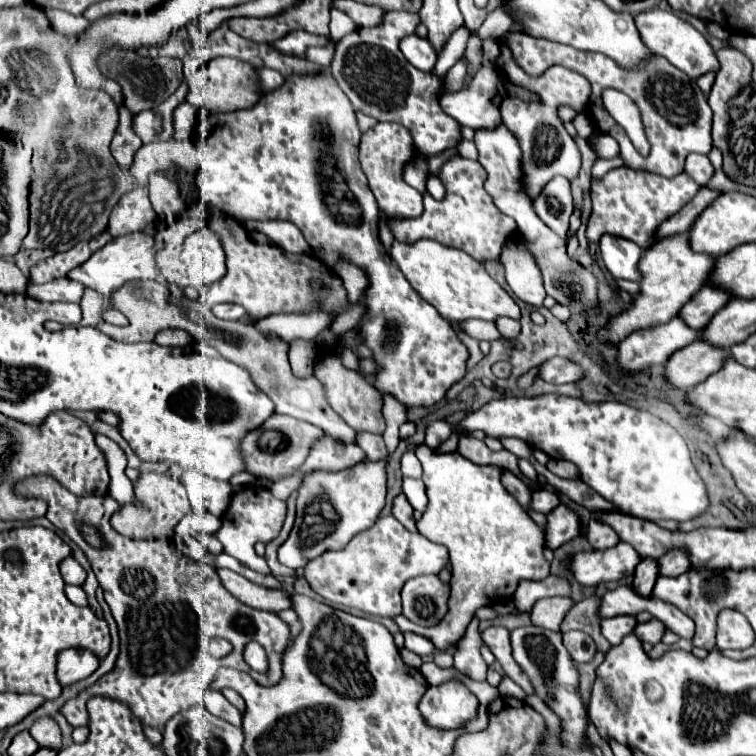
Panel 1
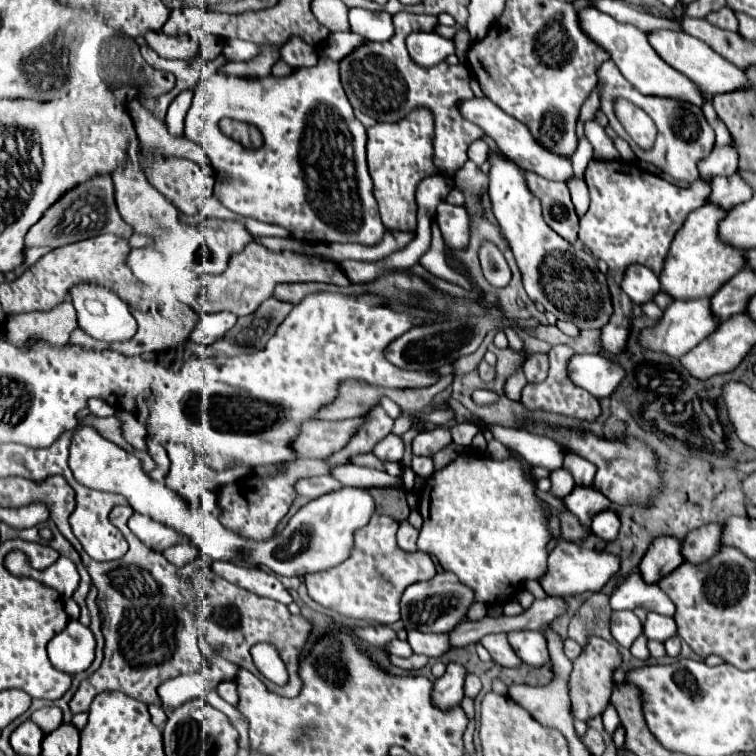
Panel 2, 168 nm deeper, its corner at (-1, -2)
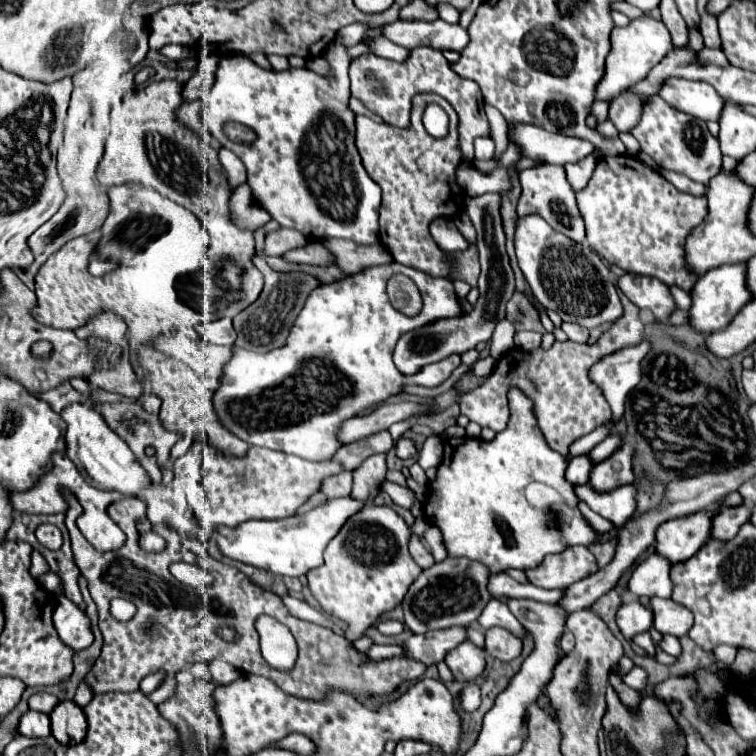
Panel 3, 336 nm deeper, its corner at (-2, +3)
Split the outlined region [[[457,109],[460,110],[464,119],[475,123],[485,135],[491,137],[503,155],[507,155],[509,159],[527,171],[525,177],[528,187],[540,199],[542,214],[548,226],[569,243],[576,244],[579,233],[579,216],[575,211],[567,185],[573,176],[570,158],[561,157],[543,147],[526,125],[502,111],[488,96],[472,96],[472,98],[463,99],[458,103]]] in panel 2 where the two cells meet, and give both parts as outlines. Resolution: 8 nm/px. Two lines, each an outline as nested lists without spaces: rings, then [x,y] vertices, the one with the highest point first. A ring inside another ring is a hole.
[[[472,96],[472,98],[463,99],[458,103],[457,109],[460,110],[464,119],[475,123],[485,135],[491,137],[503,155],[507,155],[525,171],[534,172],[534,174],[541,175],[545,179],[551,179],[551,181],[569,182],[571,180],[573,167],[570,158],[561,157],[561,155],[554,154],[543,147],[526,125],[502,111],[488,96]]]
[[[534,172],[525,174],[530,191],[540,199],[544,220],[569,243],[578,242],[579,216],[575,211],[567,182],[551,181]]]

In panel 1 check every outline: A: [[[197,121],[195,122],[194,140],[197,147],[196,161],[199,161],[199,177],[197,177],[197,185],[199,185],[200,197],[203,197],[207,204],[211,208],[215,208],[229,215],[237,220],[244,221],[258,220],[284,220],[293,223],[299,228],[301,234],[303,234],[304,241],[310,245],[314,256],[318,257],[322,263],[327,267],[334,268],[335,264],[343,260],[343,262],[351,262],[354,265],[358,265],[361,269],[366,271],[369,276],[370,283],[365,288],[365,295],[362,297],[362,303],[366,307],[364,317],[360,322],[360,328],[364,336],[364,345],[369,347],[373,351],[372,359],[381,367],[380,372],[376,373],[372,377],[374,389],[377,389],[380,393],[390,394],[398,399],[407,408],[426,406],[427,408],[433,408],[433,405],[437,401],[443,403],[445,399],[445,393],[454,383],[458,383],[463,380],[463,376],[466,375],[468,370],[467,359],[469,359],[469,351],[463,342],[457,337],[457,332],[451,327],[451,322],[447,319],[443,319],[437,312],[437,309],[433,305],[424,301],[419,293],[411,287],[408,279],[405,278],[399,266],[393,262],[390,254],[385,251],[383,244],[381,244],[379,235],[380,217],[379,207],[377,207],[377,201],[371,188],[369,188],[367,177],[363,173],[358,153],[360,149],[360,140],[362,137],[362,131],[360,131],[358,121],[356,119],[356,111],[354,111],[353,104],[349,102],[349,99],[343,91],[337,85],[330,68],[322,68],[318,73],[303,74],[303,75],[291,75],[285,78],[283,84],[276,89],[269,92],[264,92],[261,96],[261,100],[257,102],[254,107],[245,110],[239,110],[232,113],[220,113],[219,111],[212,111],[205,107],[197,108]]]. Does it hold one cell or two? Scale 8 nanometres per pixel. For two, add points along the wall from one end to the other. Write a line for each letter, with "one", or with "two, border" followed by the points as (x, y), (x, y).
A: one

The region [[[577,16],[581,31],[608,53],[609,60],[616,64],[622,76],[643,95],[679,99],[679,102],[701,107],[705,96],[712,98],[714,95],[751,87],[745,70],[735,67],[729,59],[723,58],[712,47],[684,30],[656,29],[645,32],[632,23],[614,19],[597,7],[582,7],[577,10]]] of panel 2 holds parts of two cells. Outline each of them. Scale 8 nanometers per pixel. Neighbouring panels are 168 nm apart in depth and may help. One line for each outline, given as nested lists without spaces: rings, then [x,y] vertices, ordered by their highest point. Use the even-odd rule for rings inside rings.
[[[582,7],[577,10],[578,23],[581,31],[588,39],[608,53],[609,60],[616,64],[622,76],[643,95],[655,95],[661,98],[679,99],[679,102],[689,102],[691,106],[701,107],[705,101],[697,84],[690,81],[686,75],[670,67],[650,45],[647,32],[638,29],[632,23],[623,23],[603,13],[597,7]]]
[[[656,29],[647,32],[647,39],[654,51],[670,65],[686,75],[690,81],[697,84],[703,96],[712,98],[714,95],[729,91],[750,89],[749,80],[745,70],[735,67],[729,59],[716,53],[712,47],[707,46],[702,40],[692,37],[686,31],[671,31],[670,29]]]

